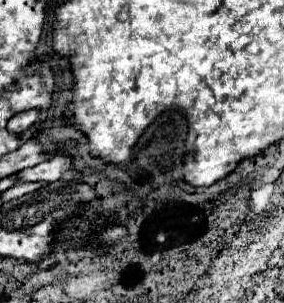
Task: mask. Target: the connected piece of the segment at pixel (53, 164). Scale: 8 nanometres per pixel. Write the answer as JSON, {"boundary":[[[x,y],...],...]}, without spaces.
{"boundary":[[[53,155],[51,159],[35,165],[35,167],[29,167],[29,169],[23,169],[19,171],[17,175],[17,181],[57,181],[63,177],[63,173],[71,169],[71,159],[69,157],[63,157],[63,155]]]}

